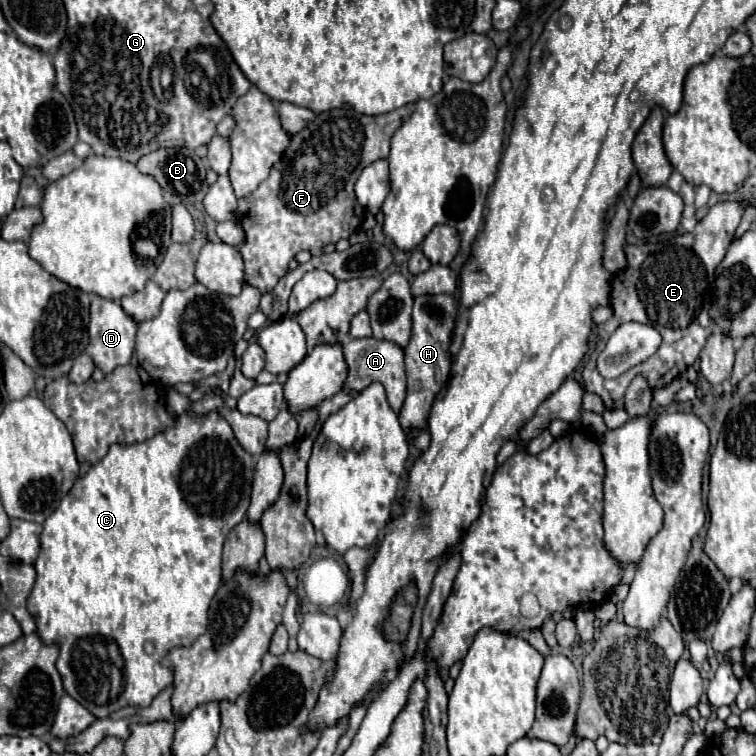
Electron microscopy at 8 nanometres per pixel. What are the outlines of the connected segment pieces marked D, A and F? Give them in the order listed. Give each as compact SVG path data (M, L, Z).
M97 294L91 296L91 320L89 320L89 344L87 344L87 354L91 356L91 360L95 362L95 366L97 366L101 372L111 374L117 366L129 364L129 360L131 360L131 356L133 356L135 332L137 332L135 320L123 312L123 308L119 306L119 302L105 300L105 298L97 296Z
M361 338L361 340L349 340L343 346L345 360L349 364L349 376L345 380L347 390L361 392L373 382L381 382L387 390L389 406L395 414L399 414L403 402L405 402L405 368L403 368L403 350L387 340L375 340L375 338Z
M405 108L375 116L375 120L369 120L367 124L365 120L365 114L359 114L355 110L329 110L317 114L317 118L309 122L299 134L291 136L289 148L271 168L269 178L261 182L253 194L239 200L237 218L245 230L245 240L239 248L245 260L245 282L255 286L261 294L275 288L279 278L287 274L289 262L297 252L307 250L311 256L321 256L327 244L337 244L341 238L349 238L361 226L365 210L355 198L355 182L365 166L387 158L391 136L405 120Z

